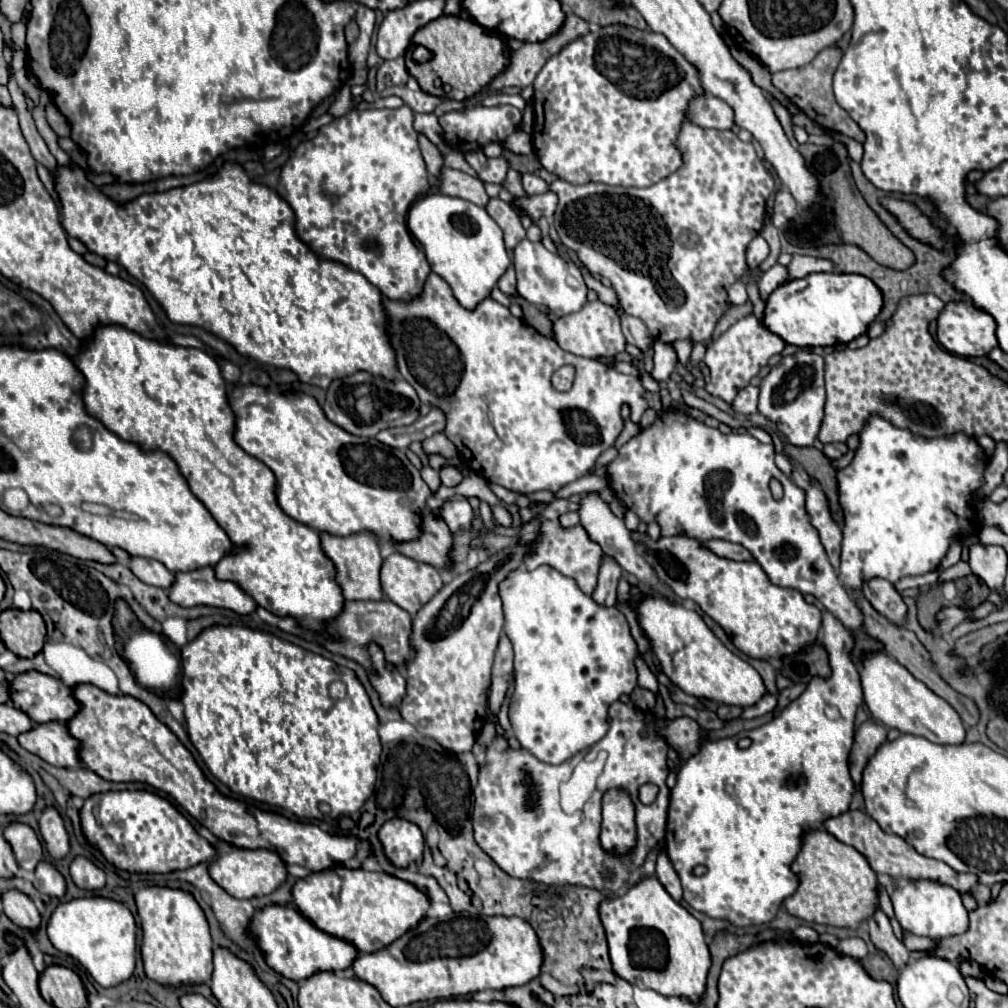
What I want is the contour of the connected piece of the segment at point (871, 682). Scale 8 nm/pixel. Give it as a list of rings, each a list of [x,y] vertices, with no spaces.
[[[885,653],[867,655],[861,669],[865,703],[871,715],[889,729],[899,729],[901,733],[921,735],[939,745],[959,745],[965,741],[965,727],[957,711],[939,695],[935,695],[925,683],[915,679],[903,665]]]

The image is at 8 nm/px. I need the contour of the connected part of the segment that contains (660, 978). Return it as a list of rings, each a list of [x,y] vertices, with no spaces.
[[[655,877],[631,885],[623,897],[605,899],[599,911],[603,927],[607,931],[611,965],[617,975],[621,975],[631,985],[637,985],[639,989],[651,989],[665,997],[685,997],[691,1003],[699,1003],[703,999],[707,987],[707,973],[711,969],[711,953],[705,943],[703,927],[683,905],[679,905],[665,891],[665,887]]]

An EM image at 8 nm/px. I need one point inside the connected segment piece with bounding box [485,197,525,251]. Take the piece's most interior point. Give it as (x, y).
(504, 215)

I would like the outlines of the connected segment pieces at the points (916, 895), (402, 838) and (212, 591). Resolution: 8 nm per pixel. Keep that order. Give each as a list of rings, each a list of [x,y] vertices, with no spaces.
[[[893,881],[891,901],[895,907],[895,917],[901,923],[903,931],[909,931],[913,935],[945,939],[945,937],[961,935],[969,929],[967,909],[963,907],[961,895],[953,887],[945,887],[941,883],[929,883],[929,881],[907,883],[907,885],[899,885]]]
[[[391,819],[379,829],[379,841],[383,843],[385,857],[399,869],[421,863],[425,839],[415,823],[403,819]]]
[[[205,567],[201,571],[177,573],[175,583],[169,589],[169,599],[173,599],[173,603],[181,607],[223,607],[239,615],[251,615],[257,609],[253,597],[249,597],[241,587],[231,581],[215,579],[211,567]]]

